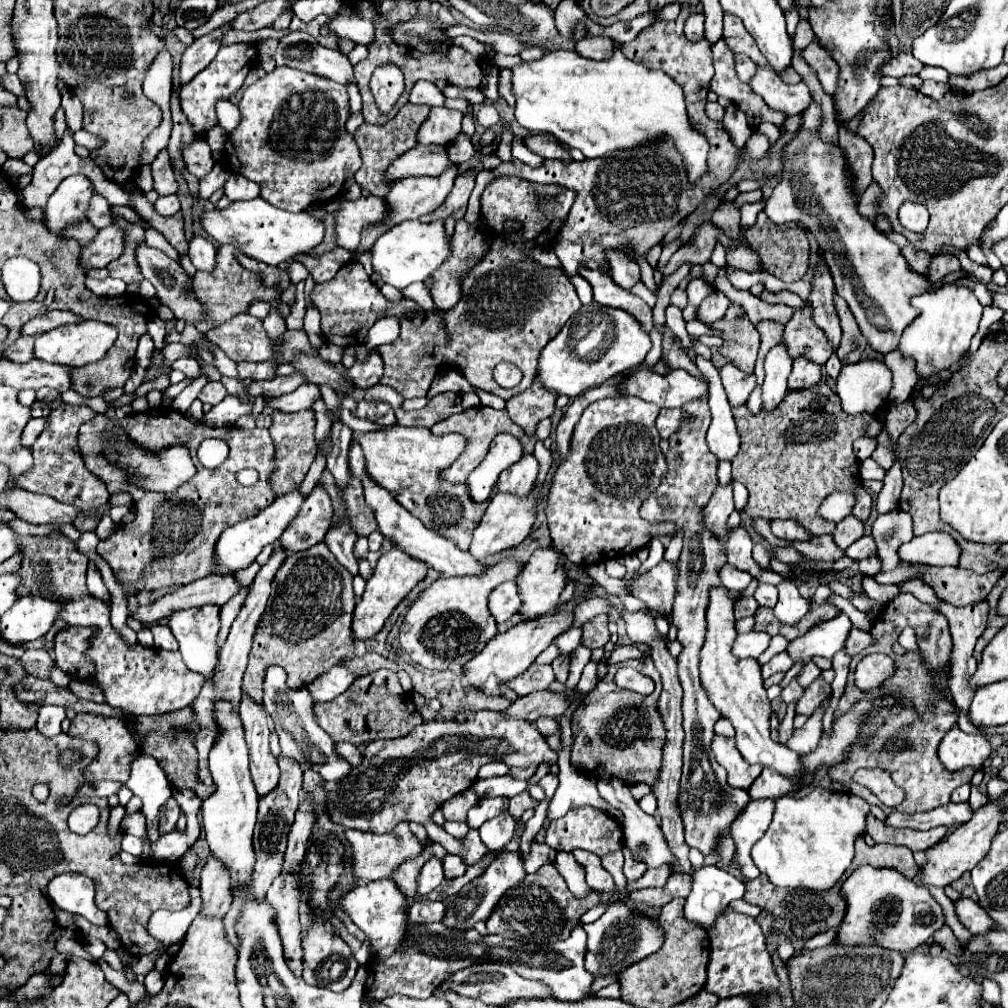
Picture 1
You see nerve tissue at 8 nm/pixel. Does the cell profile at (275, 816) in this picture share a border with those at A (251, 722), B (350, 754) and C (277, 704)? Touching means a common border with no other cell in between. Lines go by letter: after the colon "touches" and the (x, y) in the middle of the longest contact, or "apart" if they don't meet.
A: touches (278, 779)
B: apart
C: touches (295, 760)

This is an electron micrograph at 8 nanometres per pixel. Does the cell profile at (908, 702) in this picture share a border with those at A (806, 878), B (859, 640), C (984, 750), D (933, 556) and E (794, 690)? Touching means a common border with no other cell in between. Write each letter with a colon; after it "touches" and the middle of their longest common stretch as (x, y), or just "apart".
A: touches (859, 797)
B: touches (867, 646)
C: touches (940, 759)
D: apart
E: apart

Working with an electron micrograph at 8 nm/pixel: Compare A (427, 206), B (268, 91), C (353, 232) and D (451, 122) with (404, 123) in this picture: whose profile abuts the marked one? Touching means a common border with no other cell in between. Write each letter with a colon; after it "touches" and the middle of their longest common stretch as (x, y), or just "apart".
A: touches (389, 190)
B: touches (359, 153)
C: touches (376, 196)
D: touches (421, 126)

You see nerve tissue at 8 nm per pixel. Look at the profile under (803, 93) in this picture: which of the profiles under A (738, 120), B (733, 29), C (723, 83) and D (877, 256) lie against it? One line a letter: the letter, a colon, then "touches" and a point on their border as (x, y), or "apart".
A: apart
B: touches (767, 69)
C: touches (765, 102)
D: touches (805, 106)

